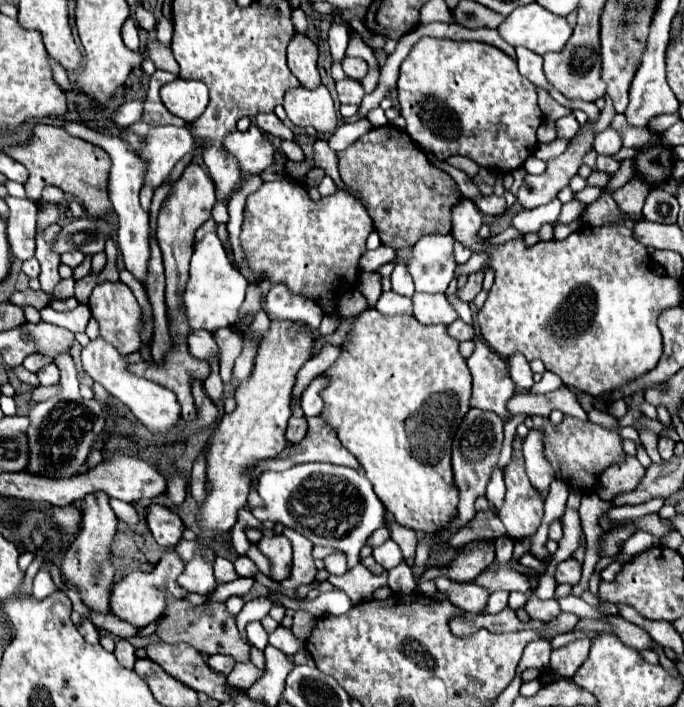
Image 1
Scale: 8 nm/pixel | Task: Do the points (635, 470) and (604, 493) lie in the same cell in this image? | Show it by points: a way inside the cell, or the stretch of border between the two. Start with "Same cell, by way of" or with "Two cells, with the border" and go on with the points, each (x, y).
Same cell, by way of (631, 470)

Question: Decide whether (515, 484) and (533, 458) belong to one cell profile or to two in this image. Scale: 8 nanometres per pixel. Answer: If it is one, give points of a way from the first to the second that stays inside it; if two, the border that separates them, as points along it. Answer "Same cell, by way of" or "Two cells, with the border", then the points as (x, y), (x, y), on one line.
Two cells, with the border (522, 439), (522, 454), (524, 455), (524, 466), (528, 480), (536, 489), (536, 492), (545, 499)

